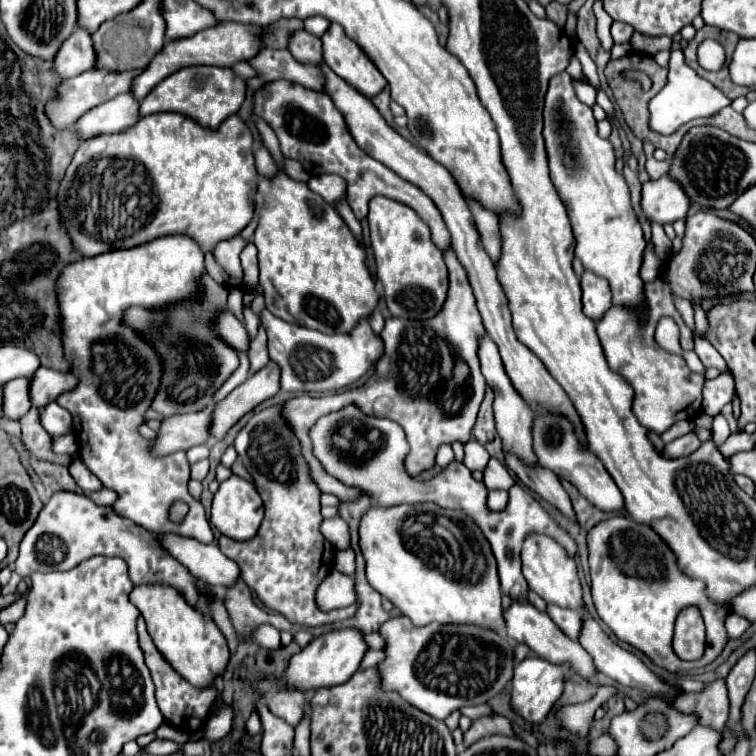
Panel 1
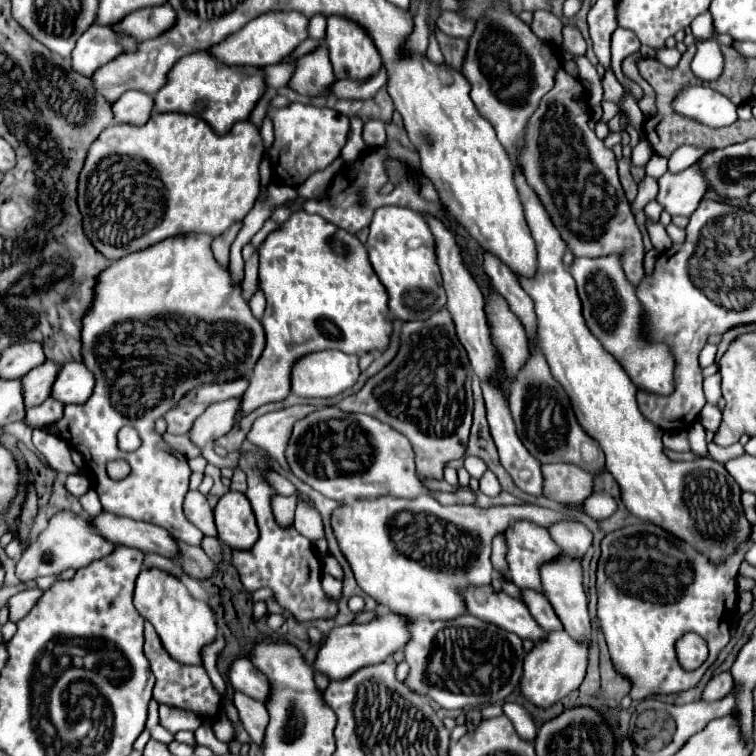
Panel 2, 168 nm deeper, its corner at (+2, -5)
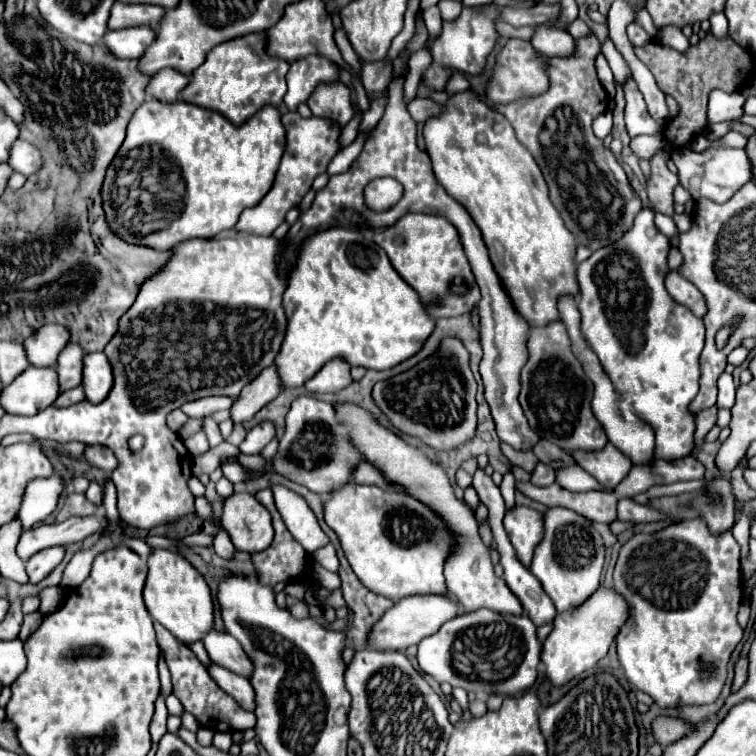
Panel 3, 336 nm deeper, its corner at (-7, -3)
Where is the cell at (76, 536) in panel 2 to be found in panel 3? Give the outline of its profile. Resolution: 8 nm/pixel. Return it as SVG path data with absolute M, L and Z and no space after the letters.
M61 546L61 548L47 548L47 550L37 552L35 556L31 556L25 562L29 582L33 582L33 584L41 582L63 560L63 556L65 556L65 546Z

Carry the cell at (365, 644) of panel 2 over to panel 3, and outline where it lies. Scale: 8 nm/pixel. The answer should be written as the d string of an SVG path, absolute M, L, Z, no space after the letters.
M425 594L425 596L407 596L399 600L385 616L375 624L369 646L377 650L401 650L409 648L413 644L419 644L423 638L431 636L445 624L445 620L453 620L453 616L459 614L459 604L449 594Z

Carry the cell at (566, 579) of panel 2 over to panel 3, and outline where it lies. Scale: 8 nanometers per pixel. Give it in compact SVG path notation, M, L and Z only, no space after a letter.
M561 506L545 510L543 526L545 534L533 552L529 570L541 582L543 590L553 600L557 612L567 612L573 606L585 602L599 588L599 578L605 564L603 538L593 528L591 520Z

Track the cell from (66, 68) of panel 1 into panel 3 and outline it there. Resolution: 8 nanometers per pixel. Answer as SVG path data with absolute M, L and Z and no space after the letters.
M123 28L107 32L101 44L105 44L117 58L137 58L155 38L157 28Z

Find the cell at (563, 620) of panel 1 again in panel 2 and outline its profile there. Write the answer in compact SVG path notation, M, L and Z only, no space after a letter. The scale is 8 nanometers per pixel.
M522 590L522 600L530 608L534 620L546 632L554 632L554 630L562 630L564 628L564 626L560 626L560 620L556 618L556 612L552 610L552 604L548 602L548 598L544 594L534 592L534 590Z

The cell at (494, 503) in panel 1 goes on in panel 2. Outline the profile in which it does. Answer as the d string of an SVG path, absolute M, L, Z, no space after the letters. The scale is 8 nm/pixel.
M422 494L414 500L402 498L374 498L374 500L354 500L340 506L332 514L332 528L338 544L352 566L358 586L372 596L378 604L386 606L394 614L404 614L404 618L428 618L428 620L452 620L456 616L468 614L464 606L462 592L470 586L490 586L492 582L492 562L490 562L490 542L492 538L506 530L516 520L529 520L540 526L548 526L556 520L574 520L560 512L540 508L534 504L490 506L442 506L432 496Z

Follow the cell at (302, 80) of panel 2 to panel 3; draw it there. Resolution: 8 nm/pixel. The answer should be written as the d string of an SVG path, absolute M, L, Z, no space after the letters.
M339 82L329 84L329 86L327 84L319 86L307 104L309 104L313 116L337 120L337 124L341 124L341 128L353 118L349 90Z

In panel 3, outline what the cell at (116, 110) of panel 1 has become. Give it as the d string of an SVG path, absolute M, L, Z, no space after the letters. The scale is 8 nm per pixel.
M165 68L151 78L147 86L147 94L161 102L175 102L187 84L189 84L189 76L181 76L179 72Z

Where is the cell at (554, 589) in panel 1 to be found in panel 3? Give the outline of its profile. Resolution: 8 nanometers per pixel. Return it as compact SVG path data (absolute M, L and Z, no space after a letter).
M515 506L511 510L505 510L505 530L511 538L513 548L517 550L517 556L525 566L529 566L533 558L533 550L537 542L543 538L543 514L527 508L527 506Z

